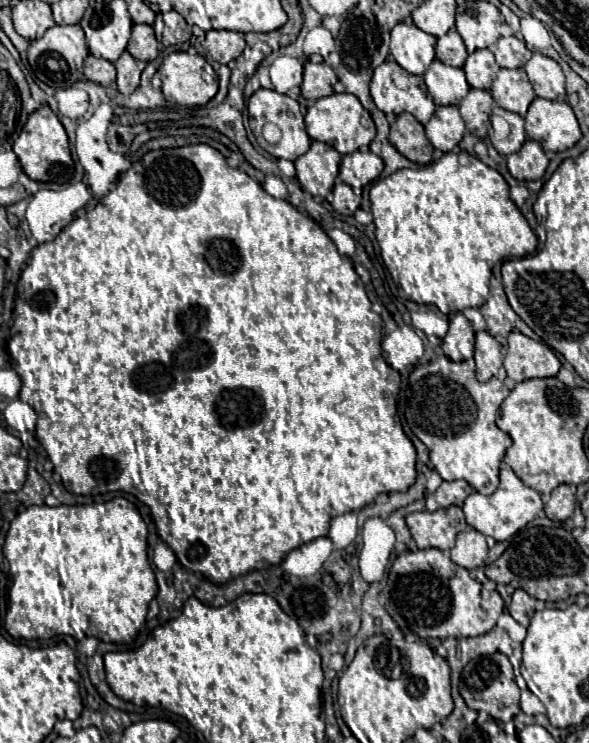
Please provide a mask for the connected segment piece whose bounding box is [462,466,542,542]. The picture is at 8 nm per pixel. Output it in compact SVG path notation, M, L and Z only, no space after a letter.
M504 466L500 470L500 486L496 488L496 492L490 494L490 496L484 496L480 492L472 492L464 500L462 510L464 510L466 522L472 528L482 532L484 536L492 536L494 540L502 542L502 540L508 540L512 534L516 534L520 528L524 528L528 522L532 522L542 512L542 500L540 500L540 494L534 488L526 486L514 474L512 468Z

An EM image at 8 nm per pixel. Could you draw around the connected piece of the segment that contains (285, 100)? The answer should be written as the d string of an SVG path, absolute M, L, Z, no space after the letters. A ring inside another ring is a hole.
M260 88L260 90L254 92L254 94L250 96L250 100L248 100L248 114L250 114L250 128L252 128L252 132L254 132L256 140L258 140L258 144L260 144L268 154L272 154L274 158L286 158L286 160L292 160L292 162L294 162L298 156L302 156L302 154L308 152L308 148L310 148L310 136L308 136L308 132L306 132L306 128L304 128L304 116L302 116L302 112L300 112L298 102L292 100L290 96L278 94L276 90L264 90L264 88ZM266 122L272 122L272 124L276 124L276 126L282 130L282 140L280 140L278 144L270 144L270 142L266 142L266 140L262 138L260 130L262 130L262 126L264 126Z

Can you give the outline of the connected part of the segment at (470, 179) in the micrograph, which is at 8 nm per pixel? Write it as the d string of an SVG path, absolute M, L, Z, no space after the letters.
M448 152L442 158L438 158L436 162L422 166L418 170L410 170L410 168L402 168L400 172L390 174L388 178L378 180L372 190L370 190L370 202L372 202L372 216L374 216L374 226L376 226L376 240L380 244L380 254L382 260L392 276L392 280L398 284L398 294L406 300L412 300L416 304L432 304L436 306L442 314L452 316L456 312L462 312L464 308L478 308L486 302L488 298L488 284L490 284L490 276L492 276L492 266L500 260L508 260L508 258L520 258L520 256L528 256L536 250L538 246L538 238L534 236L534 232L530 230L526 218L520 214L520 210L516 208L516 204L510 200L508 194L508 184L502 178L500 172L496 172L494 168L482 164L476 156L468 154L468 152Z

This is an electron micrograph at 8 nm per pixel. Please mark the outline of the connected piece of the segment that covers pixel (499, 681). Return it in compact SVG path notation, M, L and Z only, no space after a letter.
M494 652L490 656L480 656L470 660L462 670L460 694L470 708L486 710L494 720L500 720L500 722L510 722L520 712L520 706L518 706L520 690L514 682L512 664L502 652Z

